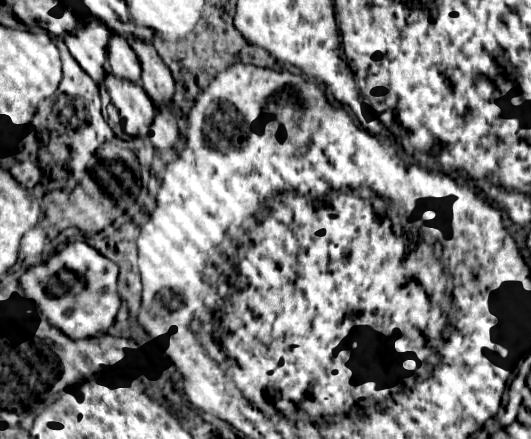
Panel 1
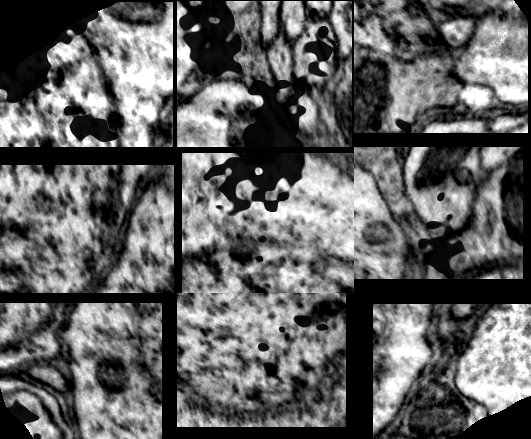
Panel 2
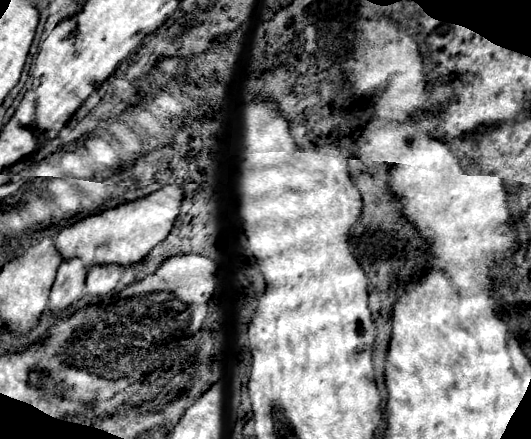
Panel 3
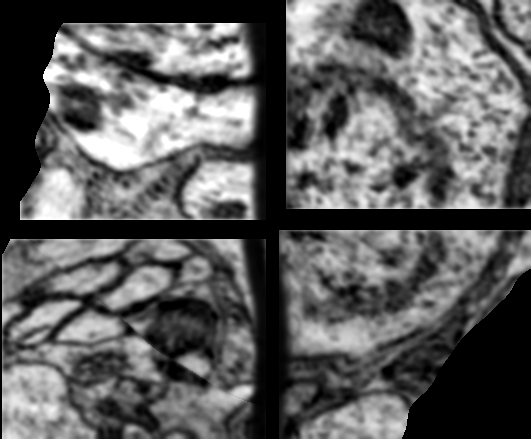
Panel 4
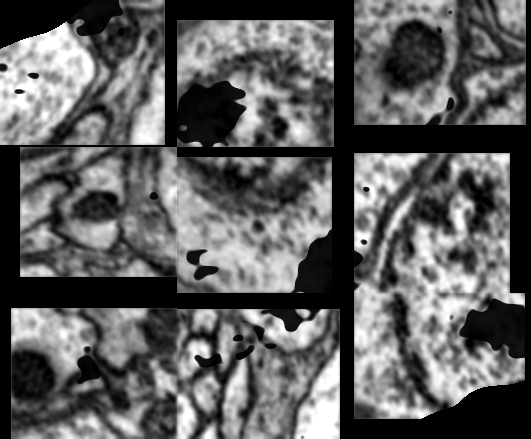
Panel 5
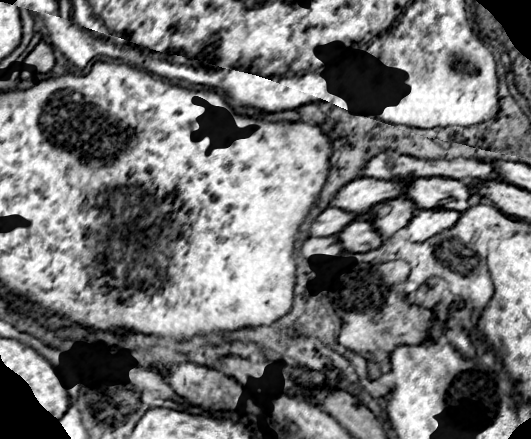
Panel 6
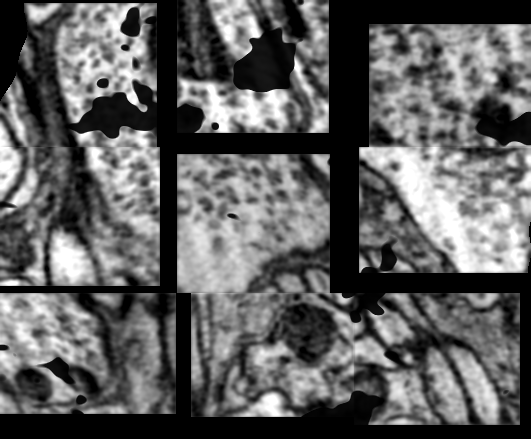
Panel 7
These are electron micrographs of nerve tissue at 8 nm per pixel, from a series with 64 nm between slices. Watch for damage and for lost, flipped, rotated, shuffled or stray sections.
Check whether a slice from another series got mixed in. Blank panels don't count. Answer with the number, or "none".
3

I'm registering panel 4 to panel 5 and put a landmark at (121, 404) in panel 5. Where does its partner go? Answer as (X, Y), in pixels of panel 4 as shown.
(107, 405)

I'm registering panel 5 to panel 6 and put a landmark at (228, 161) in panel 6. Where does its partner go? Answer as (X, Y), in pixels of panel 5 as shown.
(303, 239)

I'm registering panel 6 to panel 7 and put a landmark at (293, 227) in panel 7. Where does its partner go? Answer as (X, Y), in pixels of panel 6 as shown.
(274, 182)

